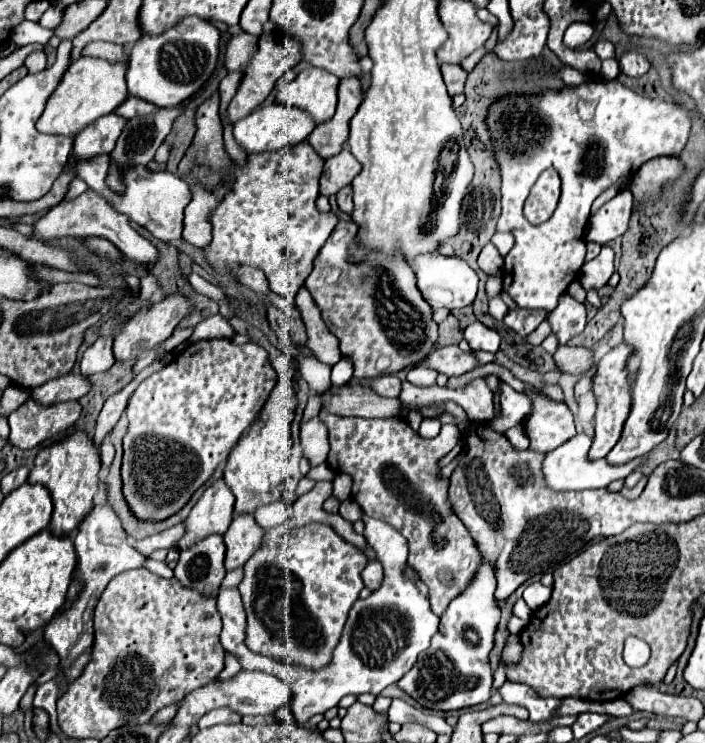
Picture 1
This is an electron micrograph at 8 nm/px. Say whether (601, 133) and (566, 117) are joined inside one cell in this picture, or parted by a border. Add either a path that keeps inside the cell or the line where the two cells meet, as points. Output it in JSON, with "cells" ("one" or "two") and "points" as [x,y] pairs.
{"cells":"one","points":[[591,129]]}

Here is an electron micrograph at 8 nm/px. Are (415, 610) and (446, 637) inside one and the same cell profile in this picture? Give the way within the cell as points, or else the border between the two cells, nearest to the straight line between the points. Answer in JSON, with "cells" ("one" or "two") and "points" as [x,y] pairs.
{"cells":"two","points":[[397,683],[413,668],[419,654],[430,646],[431,638],[437,633],[440,617]]}

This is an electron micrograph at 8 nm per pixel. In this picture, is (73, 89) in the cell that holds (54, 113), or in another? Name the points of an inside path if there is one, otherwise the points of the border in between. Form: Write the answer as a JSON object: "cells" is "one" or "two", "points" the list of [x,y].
{"cells":"one","points":[[68,105]]}

